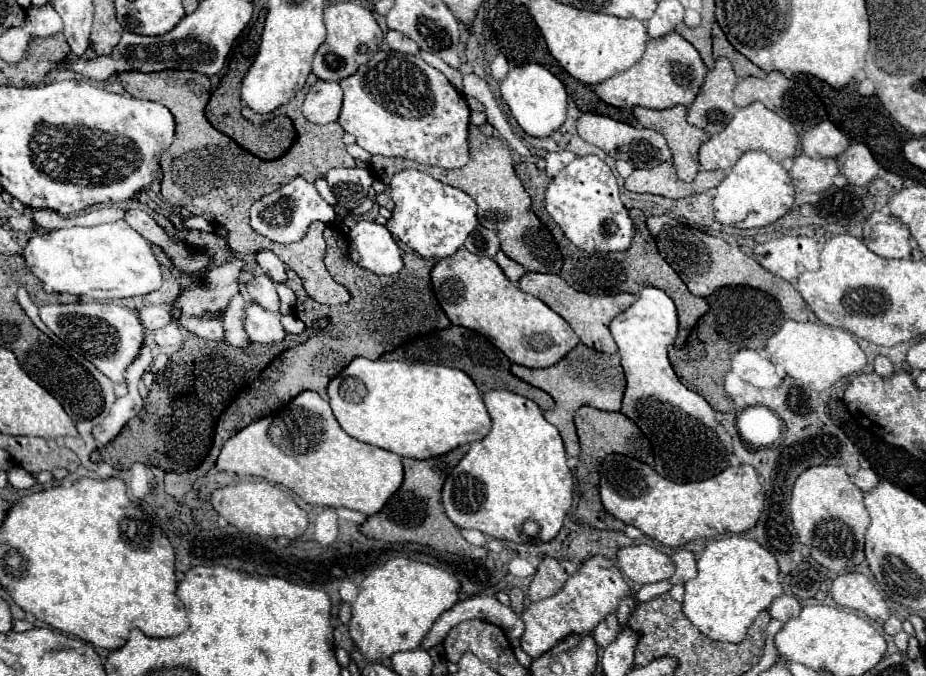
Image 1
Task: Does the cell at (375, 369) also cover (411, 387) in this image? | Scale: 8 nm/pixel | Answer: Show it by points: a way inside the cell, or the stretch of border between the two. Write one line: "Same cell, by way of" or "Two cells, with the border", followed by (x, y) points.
Same cell, by way of (392, 378)

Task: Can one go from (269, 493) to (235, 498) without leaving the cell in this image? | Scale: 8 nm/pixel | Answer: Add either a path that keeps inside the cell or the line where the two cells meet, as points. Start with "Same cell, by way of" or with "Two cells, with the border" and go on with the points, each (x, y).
Same cell, by way of (252, 495)

